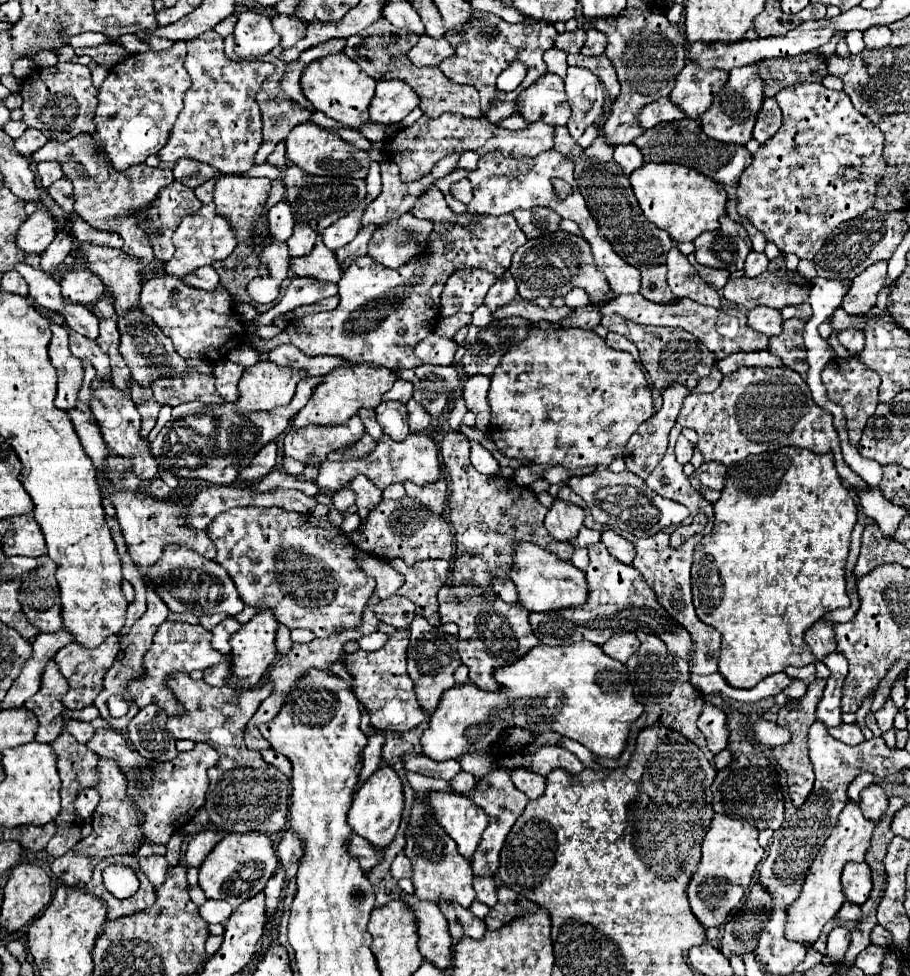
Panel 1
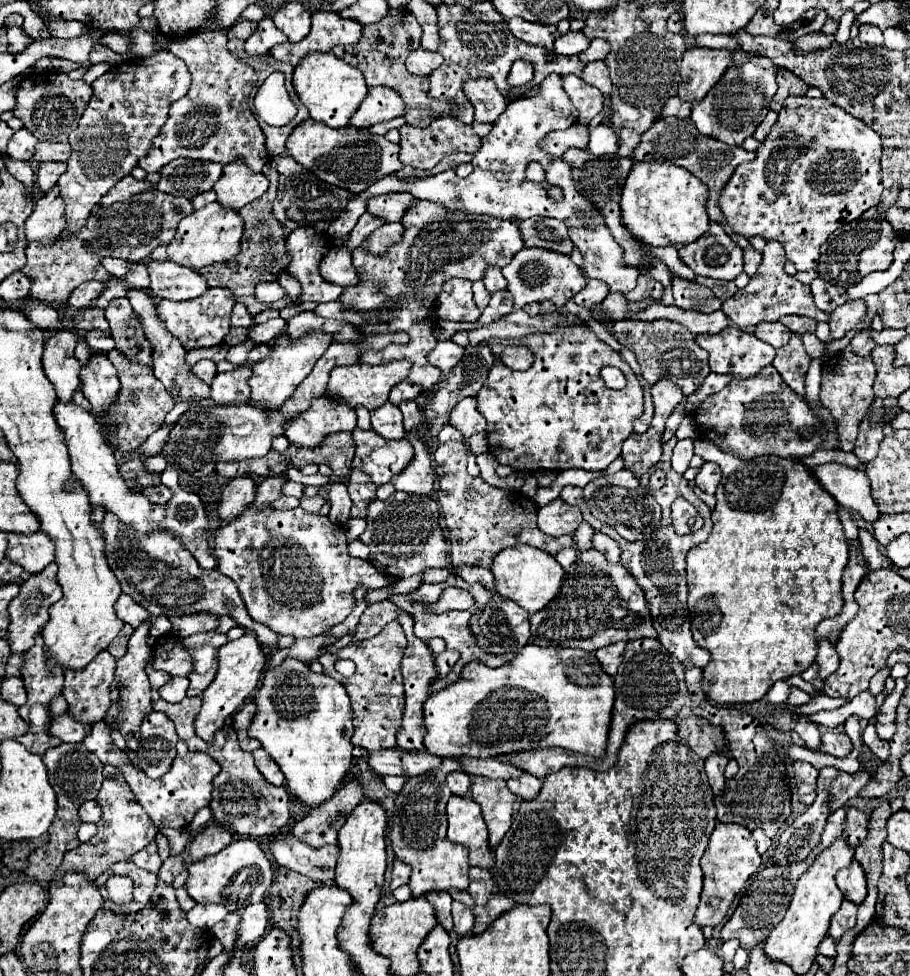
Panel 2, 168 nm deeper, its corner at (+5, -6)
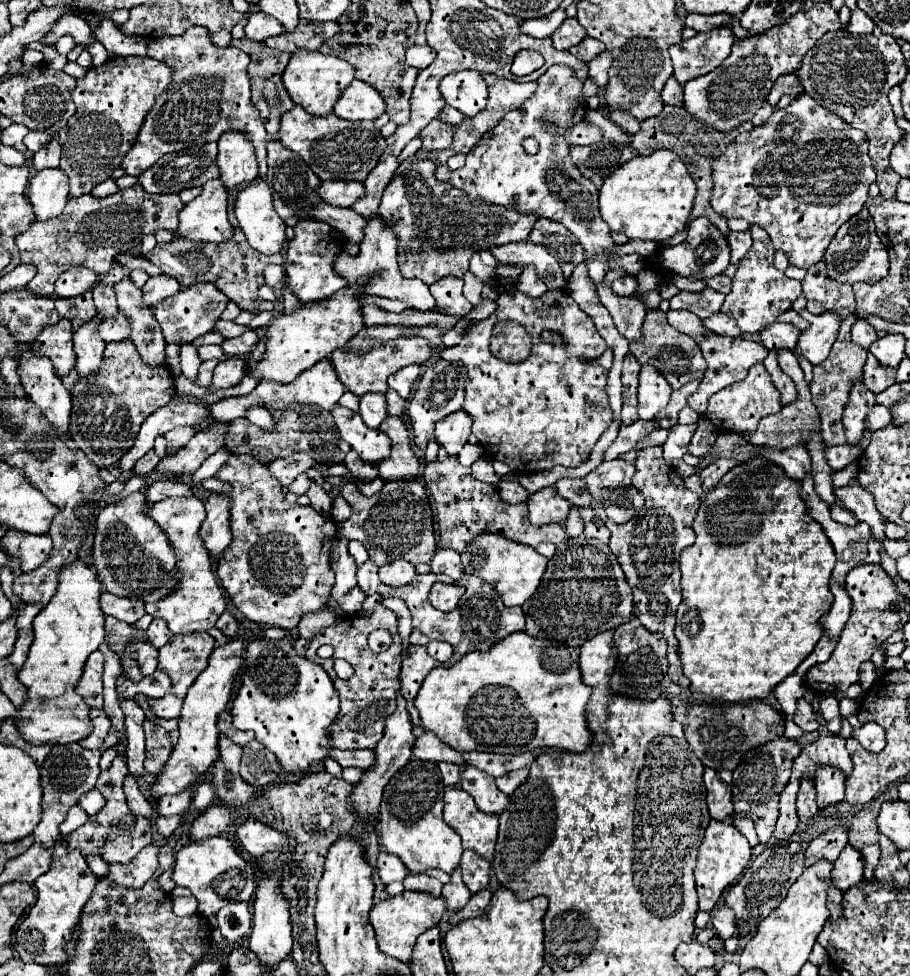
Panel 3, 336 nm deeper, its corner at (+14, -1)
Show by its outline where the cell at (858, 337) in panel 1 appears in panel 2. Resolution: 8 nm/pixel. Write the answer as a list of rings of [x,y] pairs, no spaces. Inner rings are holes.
[[[857,332],[855,338],[851,340],[851,346],[853,350],[859,354],[859,356],[869,356],[875,348],[875,340],[869,336],[869,334],[863,334],[863,332]]]

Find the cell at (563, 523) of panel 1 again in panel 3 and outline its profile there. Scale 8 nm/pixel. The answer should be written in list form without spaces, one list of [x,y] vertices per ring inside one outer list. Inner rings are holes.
[[[544,487],[528,497],[528,511],[532,525],[564,523],[570,511],[570,503],[558,495],[556,487]]]

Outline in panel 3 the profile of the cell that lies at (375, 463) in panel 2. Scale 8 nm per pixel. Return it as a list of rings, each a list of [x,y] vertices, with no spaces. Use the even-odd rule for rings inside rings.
[[[344,407],[332,409],[340,437],[364,459],[364,463],[380,463],[392,451],[392,441],[378,429],[364,427],[358,413]]]

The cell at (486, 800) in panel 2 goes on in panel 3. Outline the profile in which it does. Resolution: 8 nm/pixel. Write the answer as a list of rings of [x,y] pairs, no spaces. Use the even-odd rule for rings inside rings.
[[[472,765],[464,767],[460,783],[462,789],[474,797],[476,807],[482,813],[500,815],[500,811],[504,811],[504,807],[508,805],[508,795],[500,793],[500,789],[494,783],[494,777]]]

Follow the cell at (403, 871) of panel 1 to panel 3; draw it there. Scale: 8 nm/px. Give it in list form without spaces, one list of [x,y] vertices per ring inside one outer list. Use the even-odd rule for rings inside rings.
[[[382,851],[380,857],[378,857],[378,871],[380,871],[380,879],[386,885],[392,883],[392,881],[404,881],[404,877],[408,875],[408,869],[400,861],[400,857],[390,855],[386,851]]]

